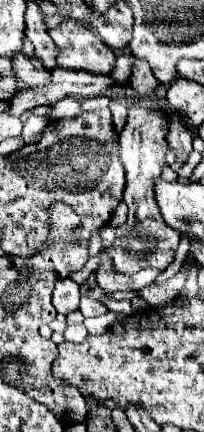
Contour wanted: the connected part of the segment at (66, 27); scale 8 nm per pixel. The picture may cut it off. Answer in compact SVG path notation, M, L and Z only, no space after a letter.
M65 20L61 24L61 40L57 40L57 66L67 70L83 70L91 74L109 74L115 64L113 50L97 36L95 30L79 22Z

